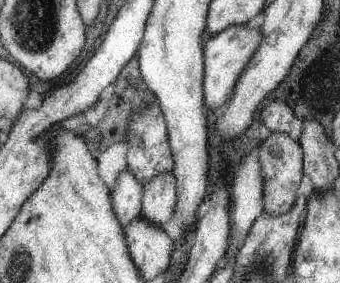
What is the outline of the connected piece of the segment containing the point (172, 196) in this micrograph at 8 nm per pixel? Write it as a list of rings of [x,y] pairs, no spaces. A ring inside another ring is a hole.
[[[165,172],[155,176],[143,186],[141,198],[141,215],[152,224],[162,225],[175,212],[179,189],[175,173]]]

